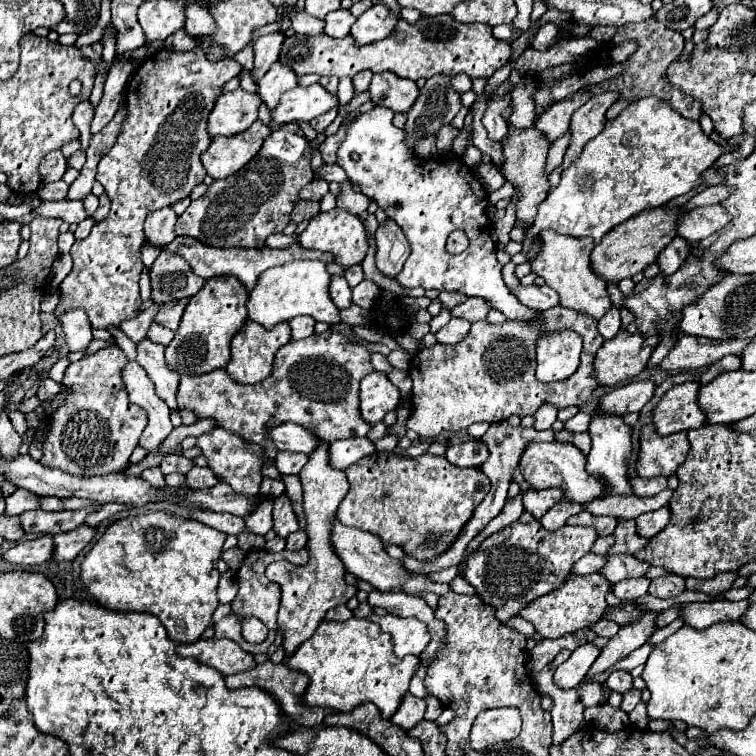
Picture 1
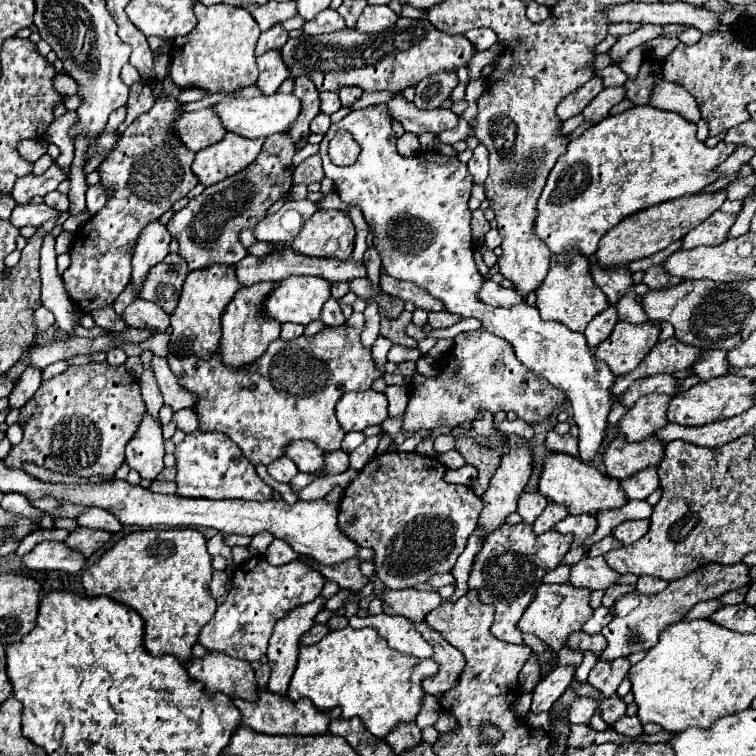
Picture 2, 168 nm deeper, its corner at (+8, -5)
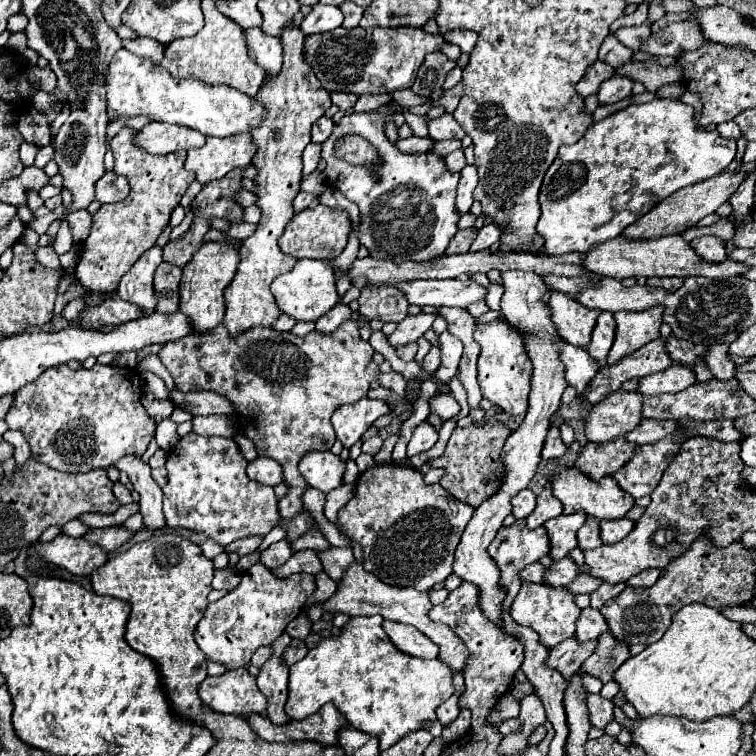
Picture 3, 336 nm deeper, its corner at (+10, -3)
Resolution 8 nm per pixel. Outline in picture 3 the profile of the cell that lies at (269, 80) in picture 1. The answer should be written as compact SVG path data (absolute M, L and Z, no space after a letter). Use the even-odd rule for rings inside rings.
M251 27L251 29L245 29L245 41L247 41L249 57L261 63L261 67L269 75L279 73L281 61L283 61L283 47L279 37L271 37L263 33L259 27Z

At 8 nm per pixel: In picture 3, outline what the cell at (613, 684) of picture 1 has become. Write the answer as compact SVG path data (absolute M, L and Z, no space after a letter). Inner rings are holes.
M605 631L597 639L597 649L593 651L593 655L583 663L583 671L607 683L611 681L619 665L623 665L629 657L631 657L629 647L619 643L611 631Z

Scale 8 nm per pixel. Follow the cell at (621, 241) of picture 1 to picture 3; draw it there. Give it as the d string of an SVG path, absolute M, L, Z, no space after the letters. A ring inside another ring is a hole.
M723 171L717 177L699 181L697 185L683 187L683 189L671 193L659 205L655 205L647 215L639 217L633 225L629 225L629 229L625 229L623 235L635 237L635 239L655 239L655 237L663 237L663 235L683 233L685 229L695 227L705 215L715 213L725 201L729 201L729 197L737 191L737 187L745 181L745 177L747 175L741 173L741 171Z

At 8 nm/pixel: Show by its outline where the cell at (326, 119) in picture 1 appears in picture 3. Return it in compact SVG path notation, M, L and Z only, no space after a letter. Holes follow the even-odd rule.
M321 117L321 119L313 125L313 141L315 141L315 143L327 141L327 137L329 137L331 131L333 131L333 127L335 127L335 123L333 123L331 119Z

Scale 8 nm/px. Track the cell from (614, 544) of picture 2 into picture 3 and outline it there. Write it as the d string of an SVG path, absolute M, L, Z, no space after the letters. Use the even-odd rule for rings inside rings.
M587 517L583 527L577 531L577 541L581 549L595 549L601 547L601 537L599 537L599 519Z

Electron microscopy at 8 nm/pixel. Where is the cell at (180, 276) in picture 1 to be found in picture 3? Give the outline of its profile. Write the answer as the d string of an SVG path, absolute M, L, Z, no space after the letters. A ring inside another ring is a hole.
M161 263L155 271L155 293L159 297L159 313L175 313L179 309L179 281L181 269Z

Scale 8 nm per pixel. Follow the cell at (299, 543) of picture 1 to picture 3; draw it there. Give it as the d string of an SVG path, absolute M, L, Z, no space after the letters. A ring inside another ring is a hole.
M283 539L283 541L279 541L279 543L273 543L267 551L263 551L261 553L261 563L265 565L265 567L279 567L279 565L283 565L289 557L293 555L293 551L291 551L291 545Z

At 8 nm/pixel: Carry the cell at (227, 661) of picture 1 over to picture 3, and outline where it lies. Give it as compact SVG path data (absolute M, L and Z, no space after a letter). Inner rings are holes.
M245 667L225 671L219 677L207 677L199 687L199 697L207 707L211 707L217 713L231 713L231 715L239 715L239 717L249 717L253 713L265 715L265 695L257 689L255 677L249 675L249 671Z

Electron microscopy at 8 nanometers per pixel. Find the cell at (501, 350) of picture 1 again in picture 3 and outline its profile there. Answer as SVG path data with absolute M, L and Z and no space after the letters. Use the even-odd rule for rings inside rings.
M503 319L491 321L491 323L477 323L475 329L477 343L481 345L479 355L479 385L485 399L489 399L493 405L499 405L509 415L523 415L527 411L527 395L531 389L531 361L525 353L525 347L521 345L521 339L509 325L505 325Z

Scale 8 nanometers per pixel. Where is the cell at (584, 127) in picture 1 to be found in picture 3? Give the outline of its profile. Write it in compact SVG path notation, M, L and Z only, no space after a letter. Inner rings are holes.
M613 75L611 79L601 83L599 89L599 103L617 103L625 97L631 95L631 87L633 87L633 79L629 77L621 77L621 75Z

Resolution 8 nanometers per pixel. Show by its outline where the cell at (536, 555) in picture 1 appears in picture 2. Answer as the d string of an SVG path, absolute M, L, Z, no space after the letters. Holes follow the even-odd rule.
M527 523L501 525L499 529L487 535L487 541L477 553L467 581L469 589L475 589L483 603L491 603L495 607L495 621L491 625L491 633L507 643L529 645L533 653L537 653L539 657L543 675L549 673L547 665L557 661L557 655L545 643L535 639L535 635L521 633L517 629L517 621L521 619L529 603L535 599L537 587L543 583L543 575L561 563L561 559L571 549L571 545L573 545L573 535L561 535L553 529L543 535L535 535L531 531L531 525Z

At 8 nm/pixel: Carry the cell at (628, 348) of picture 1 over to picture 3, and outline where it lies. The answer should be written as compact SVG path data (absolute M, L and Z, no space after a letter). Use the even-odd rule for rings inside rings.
M651 307L647 311L617 311L613 317L617 321L615 341L607 355L607 363L613 365L621 357L637 351L639 347L647 345L649 341L659 337L661 327L661 313L663 307Z

